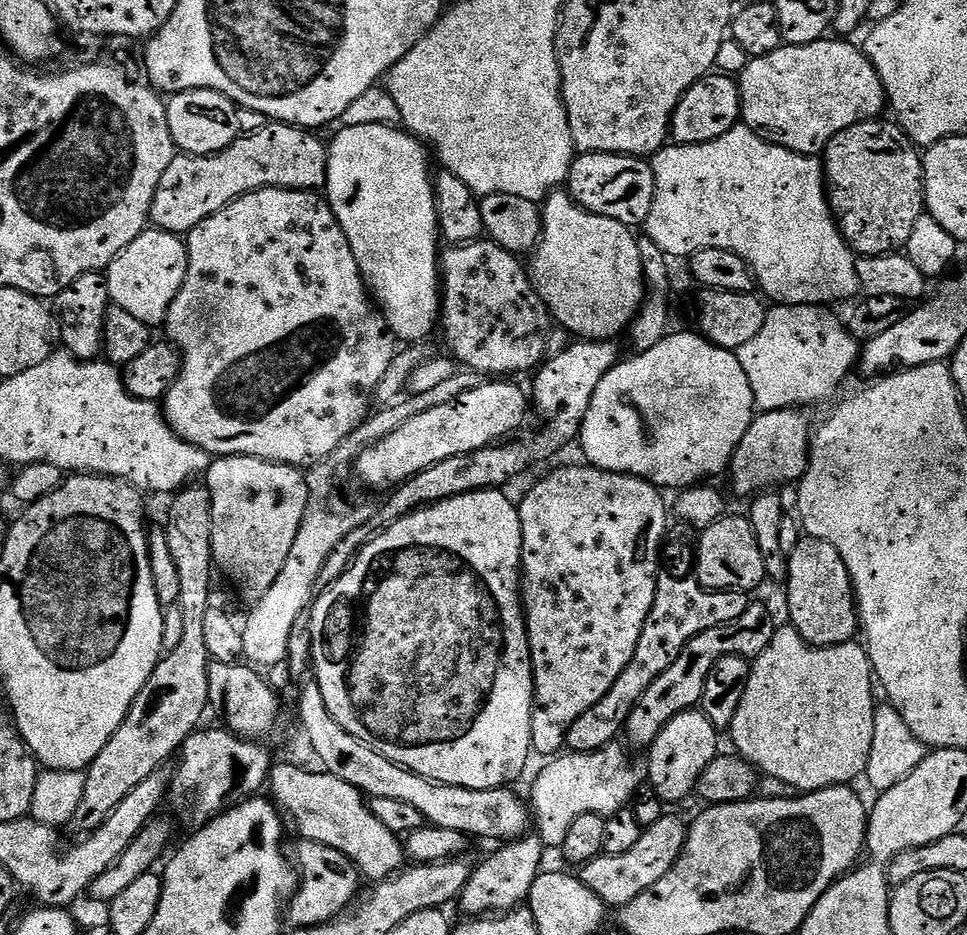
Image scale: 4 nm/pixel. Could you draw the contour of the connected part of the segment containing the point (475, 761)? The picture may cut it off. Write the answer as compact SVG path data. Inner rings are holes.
M485 490L467 496L455 496L445 500L443 504L429 504L426 510L411 512L405 516L395 526L389 526L383 532L372 537L372 543L366 545L362 552L356 555L352 565L332 584L323 589L324 593L315 597L314 603L310 608L312 614L312 660L314 661L314 672L316 676L314 682L320 688L322 698L330 710L330 714L336 719L342 727L354 738L369 744L374 750L381 752L386 758L390 758L394 763L401 764L403 768L409 768L410 771L416 772L419 776L424 776L428 780L436 780L440 784L453 784L462 786L470 790L490 790L491 788L502 788L511 785L512 779L523 770L528 764L528 756L533 755L532 739L530 738L530 718L532 717L532 659L528 649L528 631L524 625L524 609L522 607L522 597L520 595L520 581L522 579L522 569L518 559L518 554L522 550L522 526L518 519L518 508L515 503L508 504L504 496L499 496L499 491Z

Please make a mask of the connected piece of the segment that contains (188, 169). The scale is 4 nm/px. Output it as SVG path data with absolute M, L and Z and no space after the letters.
M272 122L267 125L269 128L260 128L257 132L241 135L234 141L229 148L221 152L215 152L212 156L189 156L187 154L178 154L170 162L170 166L166 166L166 174L162 174L162 182L158 182L158 190L154 190L154 202L150 206L150 224L151 227L161 228L163 232L175 232L177 234L187 234L191 232L194 226L198 226L208 216L212 216L218 210L222 210L230 202L234 202L239 196L244 196L247 192L256 192L259 188L293 188L299 192L316 192L323 189L328 183L328 150L325 141L320 141L319 135L313 134L311 131L297 128L294 124L281 124Z

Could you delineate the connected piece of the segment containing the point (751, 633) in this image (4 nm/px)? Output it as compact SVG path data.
M752 602L742 614L742 618L734 618L734 622L726 622L722 626L702 630L702 634L689 640L678 654L678 658L674 658L674 662L670 662L670 666L666 666L666 670L662 670L662 674L658 674L658 678L650 682L646 694L642 694L634 710L630 710L630 718L624 723L623 731L623 735L628 736L627 743L633 749L634 747L641 750L651 748L658 734L666 726L666 722L670 722L678 714L693 711L699 705L706 678L719 660L724 656L755 658L762 655L766 646L770 646L777 627L777 621L772 621L771 610L764 604Z

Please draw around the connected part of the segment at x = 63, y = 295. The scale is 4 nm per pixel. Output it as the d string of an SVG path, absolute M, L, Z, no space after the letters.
M87 272L66 290L62 290L50 300L50 324L54 329L54 336L60 339L65 353L78 360L94 360L101 355L104 342L104 315L110 307L108 294L108 277L104 272Z

